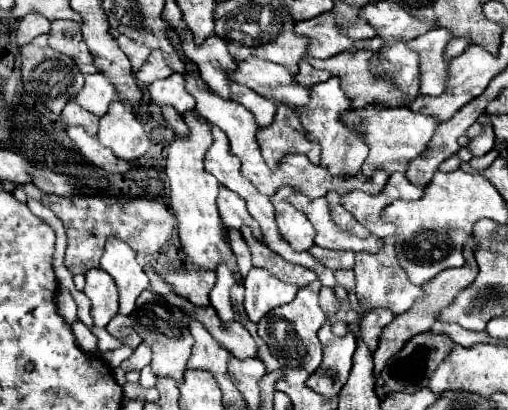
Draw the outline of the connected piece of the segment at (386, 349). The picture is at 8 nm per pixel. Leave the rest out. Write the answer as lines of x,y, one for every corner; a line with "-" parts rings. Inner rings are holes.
472,236
466,238
466,264
460,266
460,268
446,268
444,272
440,272
438,276
434,276
430,282
426,282
426,284
422,286
422,290
424,290
422,298
420,298
418,302
414,302
414,306
412,306
408,312
394,316
394,320
382,330
380,346
378,346
378,350
374,352
374,368
376,368
374,374
376,374
376,376
378,376
380,370
384,368
386,360
388,360
390,356
394,356
394,352
402,350
402,346
404,346
412,336
416,336
416,334
420,334
420,332
426,332
426,330
436,322
436,312
438,312
438,310
444,310
446,306
450,306
452,300
454,300
468,284
472,284
472,280
478,276
478,264
476,264
476,260
474,260
474,250
476,250
476,246
478,246
478,244
476,244
476,240
474,240

